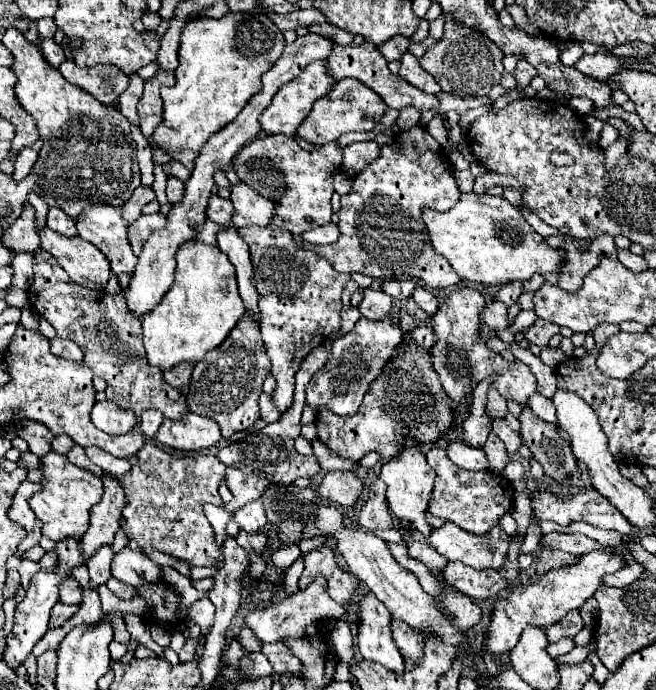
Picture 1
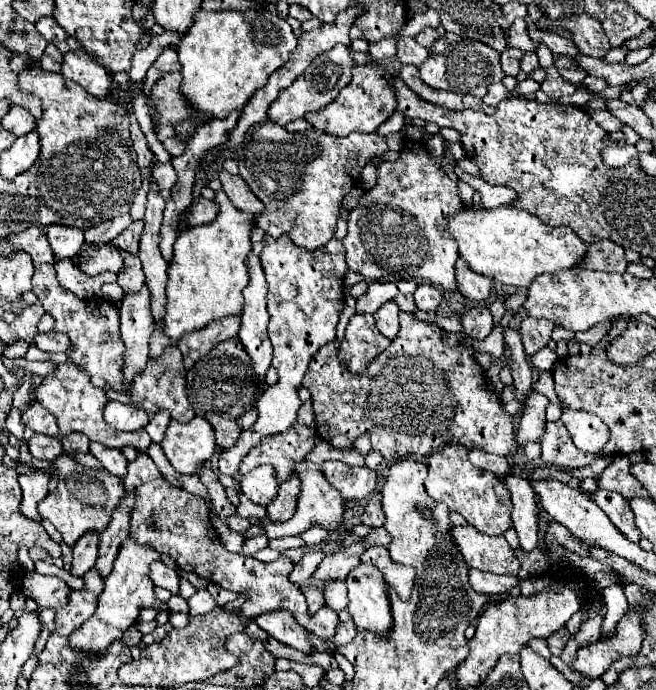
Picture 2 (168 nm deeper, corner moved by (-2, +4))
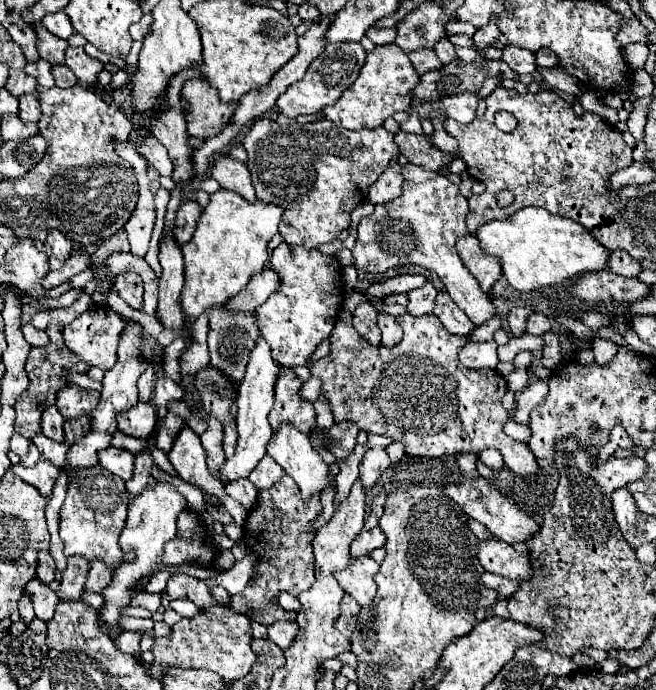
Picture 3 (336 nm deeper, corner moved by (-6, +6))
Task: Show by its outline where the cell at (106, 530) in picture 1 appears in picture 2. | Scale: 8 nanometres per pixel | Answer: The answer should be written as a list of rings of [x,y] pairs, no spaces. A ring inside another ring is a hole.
[[[90,530],[90,534],[84,534],[76,544],[74,544],[74,560],[72,560],[72,568],[70,572],[74,576],[84,576],[94,562],[98,560],[98,538],[100,534],[94,534]]]

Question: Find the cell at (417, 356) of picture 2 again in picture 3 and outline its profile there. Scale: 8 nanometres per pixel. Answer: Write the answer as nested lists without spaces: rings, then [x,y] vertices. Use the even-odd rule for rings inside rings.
[[[340,312],[334,332],[330,334],[330,354],[318,362],[312,362],[310,370],[314,376],[322,380],[322,390],[330,402],[334,422],[352,420],[364,432],[384,434],[392,440],[404,442],[406,454],[410,456],[458,456],[466,452],[478,454],[484,448],[496,448],[504,464],[516,472],[518,476],[530,476],[538,472],[538,464],[534,454],[526,448],[526,444],[508,438],[502,430],[504,422],[508,420],[508,412],[502,406],[502,396],[506,394],[508,386],[506,380],[496,370],[470,370],[460,364],[458,350],[468,342],[466,336],[454,336],[444,330],[440,320],[434,314],[424,316],[410,316],[402,314],[396,318],[400,328],[404,330],[402,342],[388,350],[382,346],[368,344],[354,328],[352,328],[352,314]]]

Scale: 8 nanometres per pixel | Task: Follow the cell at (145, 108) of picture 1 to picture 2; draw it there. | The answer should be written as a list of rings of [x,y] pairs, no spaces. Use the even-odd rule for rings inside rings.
[[[170,72],[164,74],[164,78],[160,78],[154,84],[154,90],[150,92],[152,118],[154,118],[154,126],[158,126],[154,134],[160,142],[174,136],[176,122],[192,116],[190,108],[186,106],[186,100],[180,94],[180,82],[182,82],[180,72]]]

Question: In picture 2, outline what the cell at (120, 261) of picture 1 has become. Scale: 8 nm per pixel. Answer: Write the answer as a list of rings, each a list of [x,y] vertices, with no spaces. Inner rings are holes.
[[[120,250],[120,254],[124,258],[126,268],[117,274],[117,283],[124,288],[124,292],[136,292],[136,290],[141,289],[145,282],[141,262],[138,256],[126,254],[124,250]]]

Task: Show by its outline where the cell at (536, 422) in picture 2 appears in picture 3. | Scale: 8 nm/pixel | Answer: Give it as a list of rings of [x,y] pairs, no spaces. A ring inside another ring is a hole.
[[[540,378],[532,380],[520,394],[518,394],[518,400],[516,400],[516,406],[514,406],[514,414],[512,418],[520,424],[528,424],[528,416],[530,412],[542,402],[546,400],[546,392],[548,392],[548,384]]]

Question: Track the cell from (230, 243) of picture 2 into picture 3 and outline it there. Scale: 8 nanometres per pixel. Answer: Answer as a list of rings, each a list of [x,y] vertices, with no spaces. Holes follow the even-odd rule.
[[[220,188],[210,196],[210,204],[202,210],[194,236],[182,246],[186,262],[186,282],[182,290],[182,312],[198,318],[214,304],[222,304],[246,288],[248,280],[262,272],[268,262],[268,242],[278,232],[282,208],[266,202],[248,202],[232,190]]]

